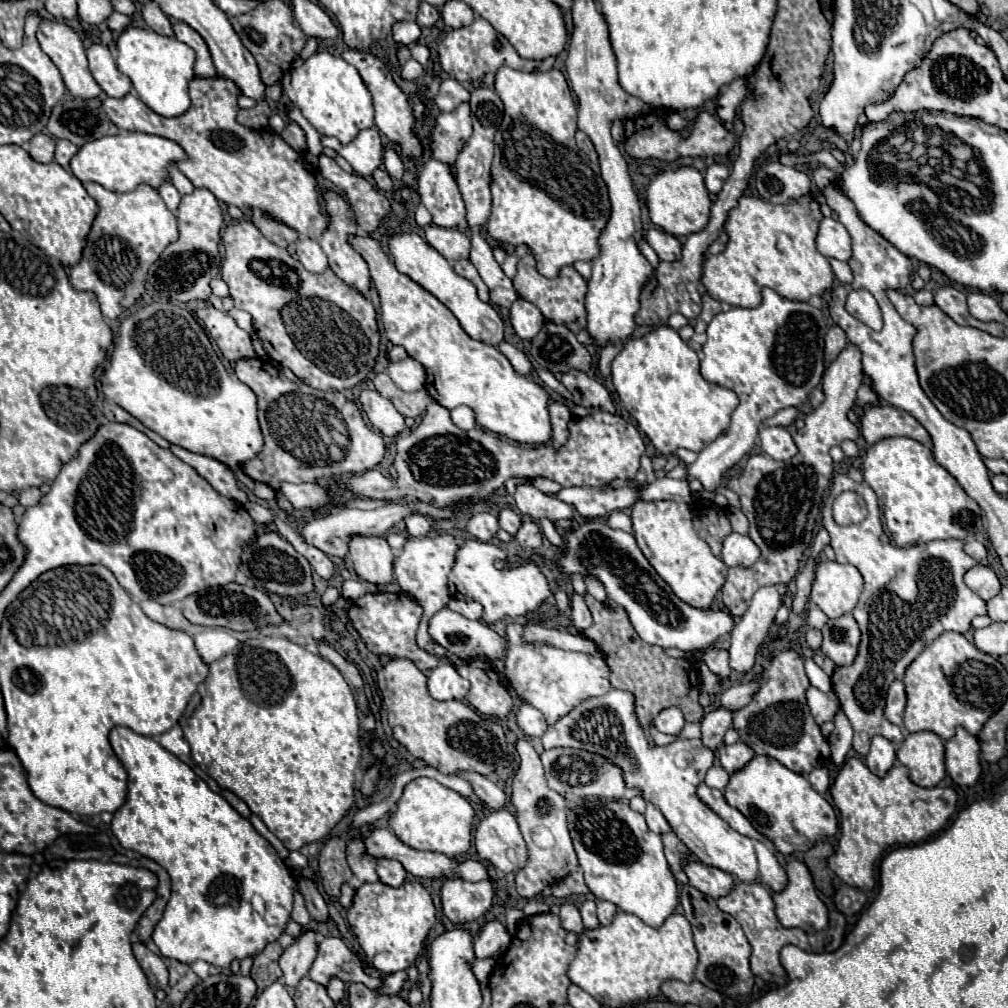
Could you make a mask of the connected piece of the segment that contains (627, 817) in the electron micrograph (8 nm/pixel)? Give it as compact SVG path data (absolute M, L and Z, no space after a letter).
M589 798L569 810L567 824L579 866L585 872L585 884L599 900L617 904L617 908L639 916L653 928L659 928L675 912L677 882L665 860L661 836L647 828L643 814L633 812L621 800Z

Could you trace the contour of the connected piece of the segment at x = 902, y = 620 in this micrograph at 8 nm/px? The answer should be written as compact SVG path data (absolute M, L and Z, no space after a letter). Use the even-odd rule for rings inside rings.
M847 474L833 476L829 496L823 504L823 526L831 536L837 562L853 564L863 576L863 592L851 612L861 630L859 654L851 666L835 668L831 682L853 726L853 748L865 756L871 738L877 734L895 742L903 740L901 730L883 716L889 684L893 680L903 680L913 658L943 632L953 630L965 634L971 628L973 616L987 614L987 606L985 600L971 592L963 582L963 574L975 566L977 560L963 552L961 540L935 540L907 548L881 544L879 536L883 534L883 526L877 496L865 482L855 482ZM845 490L857 492L867 504L869 514L861 524L839 526L833 520L831 504L835 496Z

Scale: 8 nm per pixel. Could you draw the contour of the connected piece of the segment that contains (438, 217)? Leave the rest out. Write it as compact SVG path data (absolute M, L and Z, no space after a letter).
M433 158L425 160L419 172L417 192L437 226L457 228L457 220L465 220L465 204L449 164Z

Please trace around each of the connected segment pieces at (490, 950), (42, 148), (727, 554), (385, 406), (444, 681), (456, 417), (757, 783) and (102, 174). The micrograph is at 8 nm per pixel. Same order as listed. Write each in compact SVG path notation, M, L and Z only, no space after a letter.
M487 922L481 930L479 938L475 940L475 956L479 960L495 958L501 948L505 948L511 942L511 936L507 934L505 926L499 922Z
M37 134L37 138L29 142L29 154L37 162L51 162L55 156L55 138L47 134Z
M733 532L723 542L723 562L727 566L749 568L759 560L759 556L761 556L761 550L749 536Z
M363 390L361 392L361 404L363 410L375 430L379 430L383 436L395 438L405 430L405 418L399 414L399 410L381 394L375 390Z
M443 662L431 670L427 688L435 700L465 700L469 692L469 680L459 676L449 662Z
M457 406L451 410L451 420L457 428L461 430L471 430L475 428L475 412L469 406Z
M755 756L741 770L733 772L723 796L729 806L749 818L749 822L759 828L761 834L769 838L785 856L805 852L819 836L833 836L837 832L837 818L831 804L817 794L801 774L785 768L779 760L769 756Z
M127 132L99 138L97 142L89 142L79 148L77 156L71 162L71 172L81 182L97 182L111 192L129 192L135 190L139 184L149 184L151 188L159 190L163 182L169 180L169 166L187 160L185 150L167 138L141 134L141 132Z

